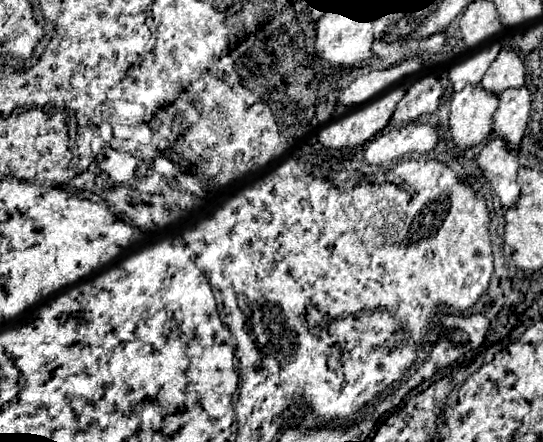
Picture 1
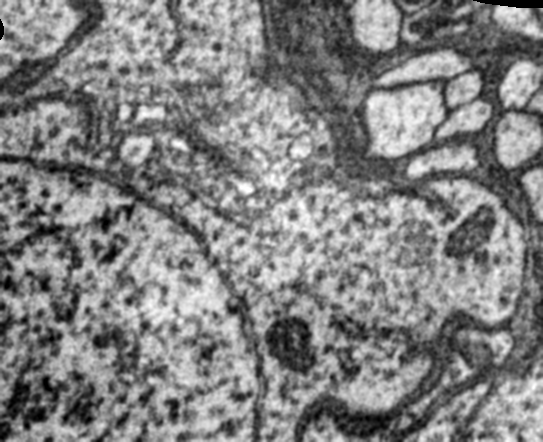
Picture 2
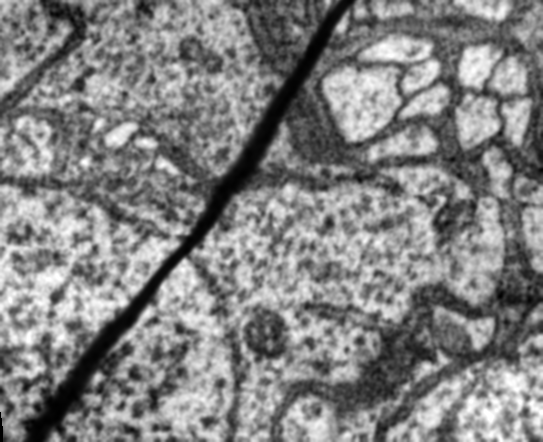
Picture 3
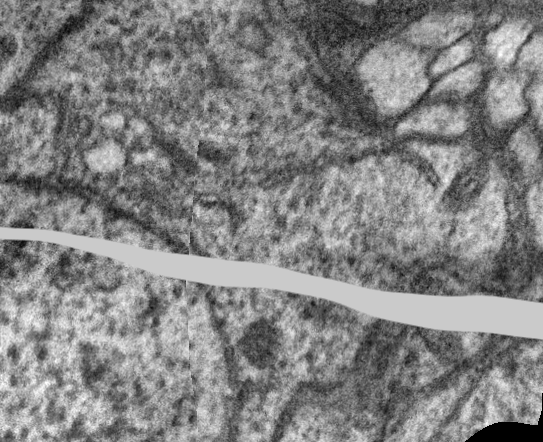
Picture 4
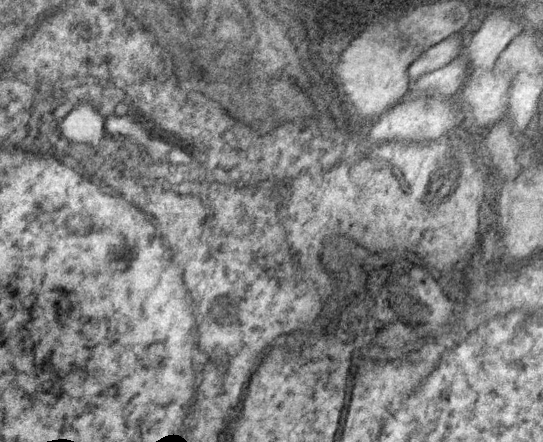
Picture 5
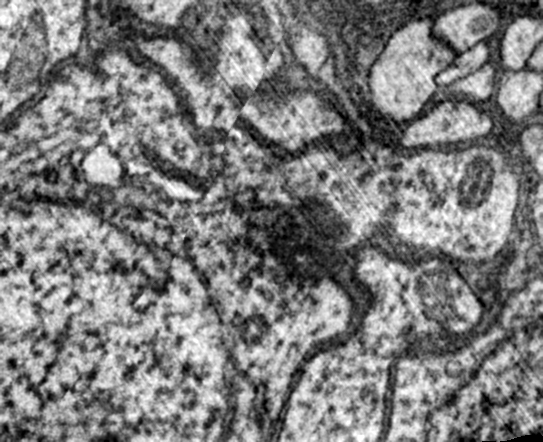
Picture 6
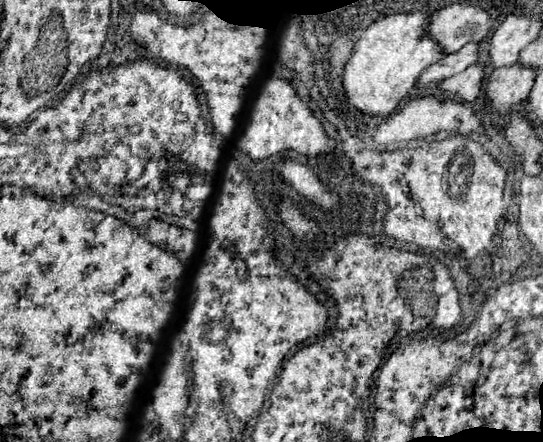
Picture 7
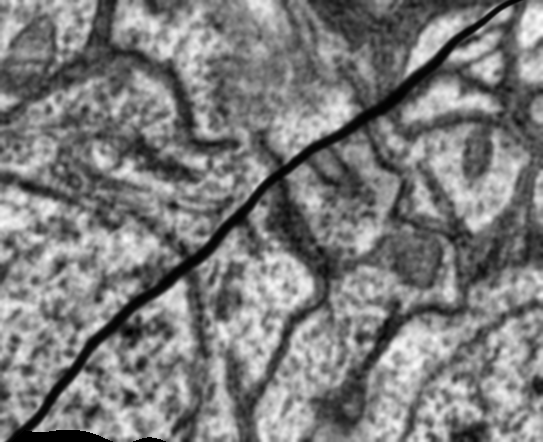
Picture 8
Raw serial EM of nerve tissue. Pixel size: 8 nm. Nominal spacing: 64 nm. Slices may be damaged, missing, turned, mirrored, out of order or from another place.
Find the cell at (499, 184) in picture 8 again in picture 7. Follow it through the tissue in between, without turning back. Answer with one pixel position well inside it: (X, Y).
(447, 197)

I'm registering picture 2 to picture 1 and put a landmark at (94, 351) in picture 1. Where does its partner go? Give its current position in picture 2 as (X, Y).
(124, 366)

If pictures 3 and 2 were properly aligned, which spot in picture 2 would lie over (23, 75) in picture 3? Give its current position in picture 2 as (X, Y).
(49, 59)

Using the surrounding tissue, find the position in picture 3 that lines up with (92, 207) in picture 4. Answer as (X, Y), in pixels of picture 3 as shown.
(92, 211)

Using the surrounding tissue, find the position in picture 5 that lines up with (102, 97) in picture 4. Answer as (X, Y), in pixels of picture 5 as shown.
(78, 72)

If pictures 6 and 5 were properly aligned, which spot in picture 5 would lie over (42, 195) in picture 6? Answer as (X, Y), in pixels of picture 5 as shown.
(23, 151)

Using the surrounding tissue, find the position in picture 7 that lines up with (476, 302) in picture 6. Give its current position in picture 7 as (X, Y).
(463, 308)

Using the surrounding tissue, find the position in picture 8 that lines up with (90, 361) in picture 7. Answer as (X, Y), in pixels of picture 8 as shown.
(76, 336)

